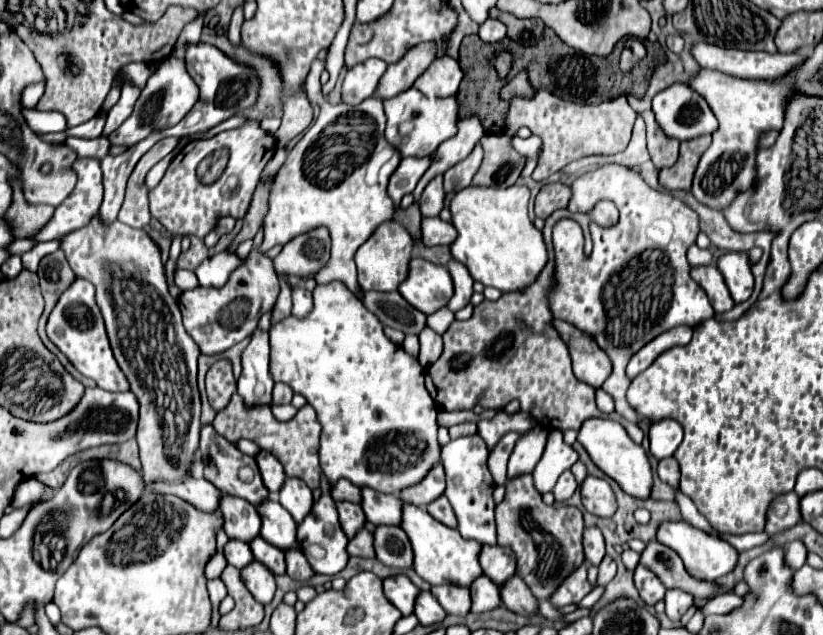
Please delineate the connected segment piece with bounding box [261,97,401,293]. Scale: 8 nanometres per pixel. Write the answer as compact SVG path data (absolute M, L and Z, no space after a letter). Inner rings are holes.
M369 97L359 105L321 105L317 121L303 133L297 145L289 151L285 165L275 175L269 191L269 209L263 221L265 239L261 249L285 245L293 237L303 235L315 227L327 227L331 235L331 257L316 274L317 284L332 281L345 283L353 293L357 289L355 251L363 245L379 223L391 221L395 205L387 195L387 183L397 169L401 157L395 153L379 171L375 185L365 183L365 167L375 151L389 143L385 141L385 113L377 97Z

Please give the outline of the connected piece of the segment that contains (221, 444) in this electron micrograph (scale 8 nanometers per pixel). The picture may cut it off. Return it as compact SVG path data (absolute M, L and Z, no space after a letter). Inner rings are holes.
M205 425L205 427L201 429L201 443L199 443L199 451L201 451L203 459L207 459L205 479L207 479L207 481L211 481L217 489L225 491L227 495L235 495L235 497L247 499L247 501L249 501L249 503L253 503L253 505L259 505L259 503L261 503L261 501L269 495L267 487L263 487L263 479L261 479L259 471L257 471L257 463L255 463L255 459L253 459L253 457L249 457L249 455L245 455L245 453L241 453L241 451L239 451L233 443L229 443L229 441L227 441L227 439L223 439L221 435L217 435L217 433L215 433L215 429L213 429L211 425ZM241 467L251 467L251 469L255 471L255 479L253 479L253 481L249 481L249 483L241 481L241 479L237 477L237 471L239 471Z

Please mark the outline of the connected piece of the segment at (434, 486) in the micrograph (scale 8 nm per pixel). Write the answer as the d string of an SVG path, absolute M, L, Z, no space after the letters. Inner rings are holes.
M435 465L427 477L421 479L421 483L415 483L415 487L407 487L399 493L399 499L417 507L425 507L439 495L443 495L445 489L445 477L443 477L443 467Z

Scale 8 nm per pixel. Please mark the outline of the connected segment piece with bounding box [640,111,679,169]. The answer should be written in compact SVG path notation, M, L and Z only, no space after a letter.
M651 111L642 112L640 116L646 124L647 147L649 147L649 155L651 155L653 165L657 169L671 167L677 161L679 141L677 139L667 139L667 135L663 133L663 129L655 123Z

